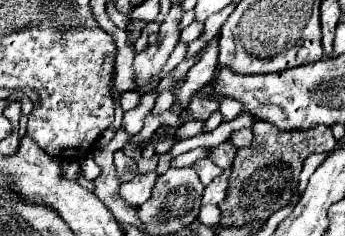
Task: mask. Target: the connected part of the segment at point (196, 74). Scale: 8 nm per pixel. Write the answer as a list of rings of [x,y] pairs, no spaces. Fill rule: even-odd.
[[[216,33],[216,37],[206,45],[204,55],[200,57],[200,61],[188,71],[184,85],[176,91],[176,103],[178,103],[178,107],[180,107],[180,115],[186,111],[188,101],[192,101],[194,93],[198,93],[198,89],[200,89],[202,85],[208,85],[208,83],[210,83],[210,79],[214,77],[216,65],[218,65],[218,33]]]

